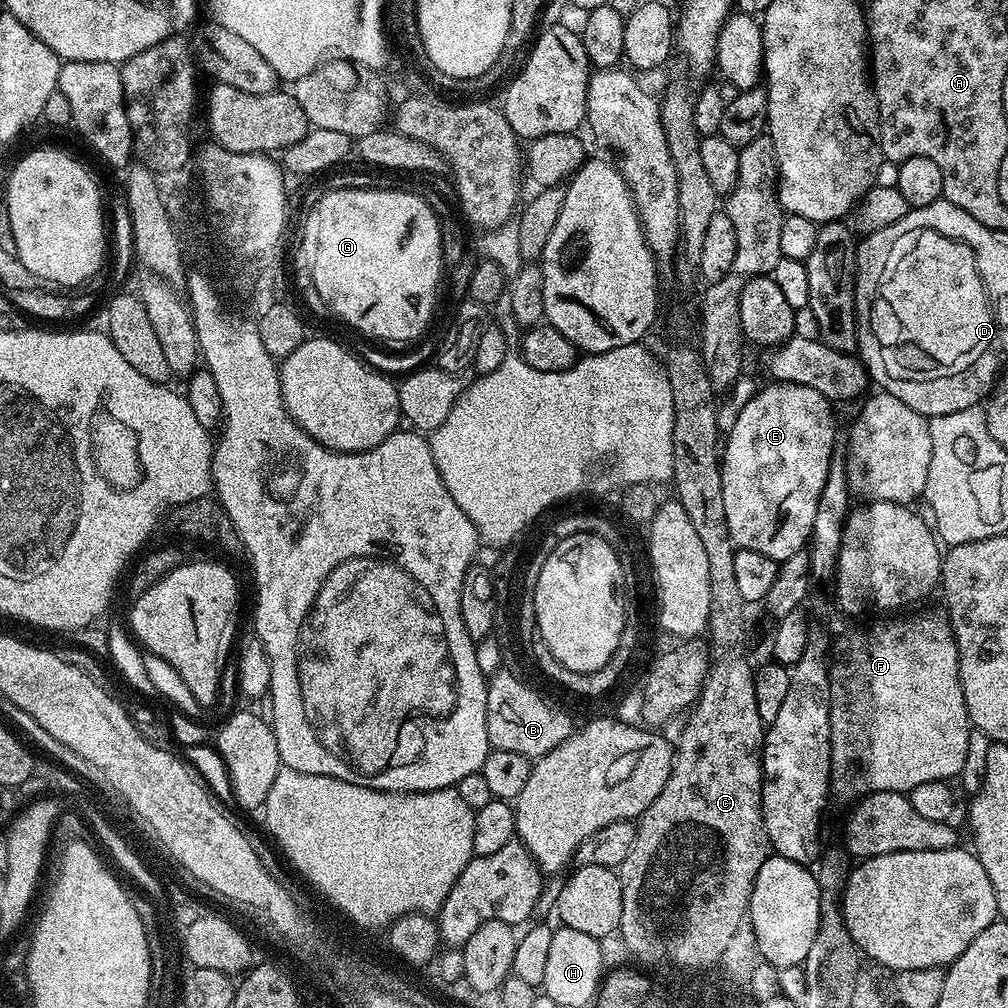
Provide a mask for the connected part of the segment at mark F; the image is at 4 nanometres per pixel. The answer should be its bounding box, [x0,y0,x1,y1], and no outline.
[829,612,968,802]

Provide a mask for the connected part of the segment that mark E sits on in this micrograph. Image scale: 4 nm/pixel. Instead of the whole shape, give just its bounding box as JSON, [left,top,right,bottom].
[719,382,837,562]

